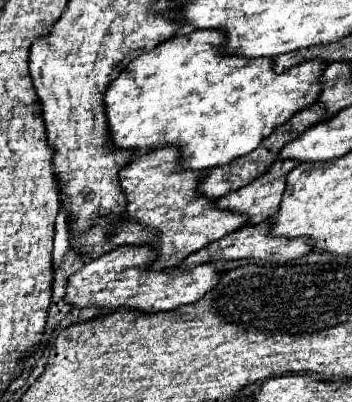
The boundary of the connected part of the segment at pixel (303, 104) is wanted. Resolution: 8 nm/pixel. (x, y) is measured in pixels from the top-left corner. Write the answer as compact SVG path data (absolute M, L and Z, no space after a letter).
M195 29L187 35L177 35L163 41L155 49L133 59L105 91L105 111L113 143L121 149L179 145L181 165L195 171L205 171L251 153L279 125L287 123L295 113L299 113L299 109L307 109L319 99L325 61L303 61L301 65L295 65L279 75L273 71L275 61L269 57L249 61L247 57L223 55L221 45L225 45L225 41L225 33L219 33L219 29Z

